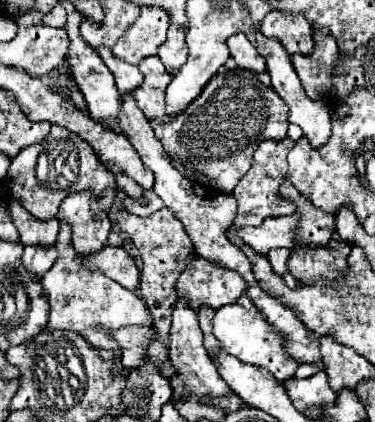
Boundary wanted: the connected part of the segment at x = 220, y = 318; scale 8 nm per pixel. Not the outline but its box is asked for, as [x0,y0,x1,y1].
[213,293,297,383]

